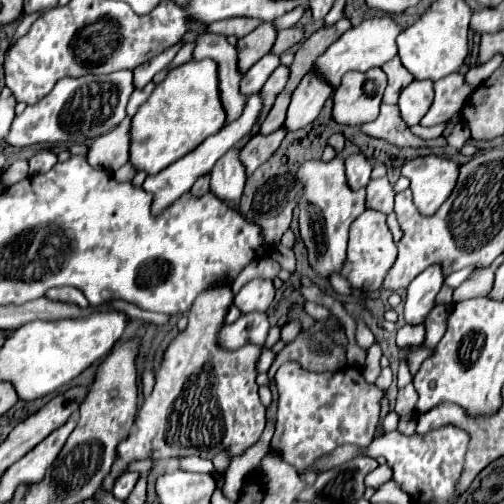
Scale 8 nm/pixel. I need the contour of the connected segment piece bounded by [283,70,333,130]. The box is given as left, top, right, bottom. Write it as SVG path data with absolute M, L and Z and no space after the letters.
M311 70L309 74L305 74L305 78L301 80L301 84L295 88L291 96L291 104L283 126L287 130L299 130L311 124L321 112L331 92L333 92L333 86L329 86L317 72Z

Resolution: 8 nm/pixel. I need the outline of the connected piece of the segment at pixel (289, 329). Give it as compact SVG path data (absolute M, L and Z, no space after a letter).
M287 322L287 324L285 324L285 328L281 330L281 340L291 342L291 340L295 340L295 338L297 338L297 334L299 334L299 332L301 332L299 322Z

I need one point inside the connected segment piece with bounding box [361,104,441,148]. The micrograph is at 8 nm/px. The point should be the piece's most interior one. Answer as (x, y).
(389, 126)

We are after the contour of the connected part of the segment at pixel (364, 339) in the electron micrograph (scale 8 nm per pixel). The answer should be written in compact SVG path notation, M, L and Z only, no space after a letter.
M357 320L355 324L357 324L357 330L355 330L355 342L357 342L357 346L361 346L363 350L371 348L371 344L375 342L375 338L373 338L371 330L365 326L365 322L363 322L363 320Z

